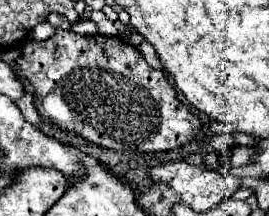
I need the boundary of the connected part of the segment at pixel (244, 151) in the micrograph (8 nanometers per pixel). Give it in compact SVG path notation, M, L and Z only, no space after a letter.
M246 146L237 147L231 159L232 166L240 167L242 165L247 164L250 160L252 153L253 151L249 147Z

